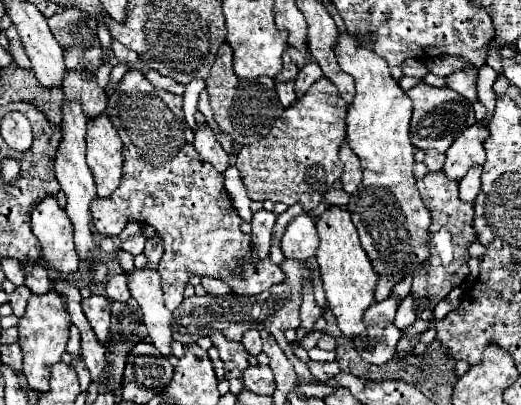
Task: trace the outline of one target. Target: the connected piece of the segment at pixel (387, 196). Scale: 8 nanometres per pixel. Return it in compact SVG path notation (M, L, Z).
M338 34L338 42L334 44L334 48L340 68L348 72L356 82L356 96L352 106L348 108L346 122L348 122L348 144L354 150L354 154L360 158L362 172L364 172L358 190L350 196L348 210L358 230L360 244L368 254L376 274L390 280L402 280L408 272L416 272L428 260L426 242L428 242L428 226L430 226L430 214L426 212L420 200L416 180L412 174L414 146L410 142L410 128L408 128L412 116L412 102L406 96L406 92L398 86L398 82L392 78L386 60L372 50L372 44L362 44L350 34Z

